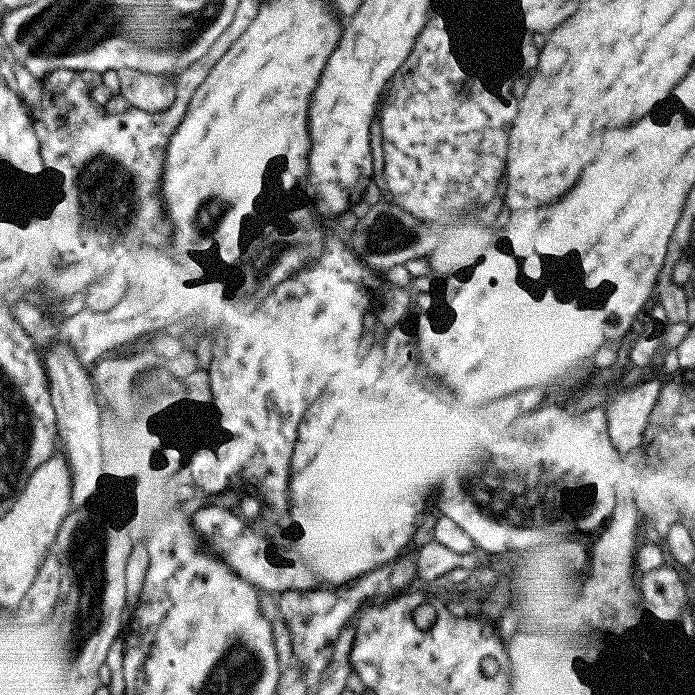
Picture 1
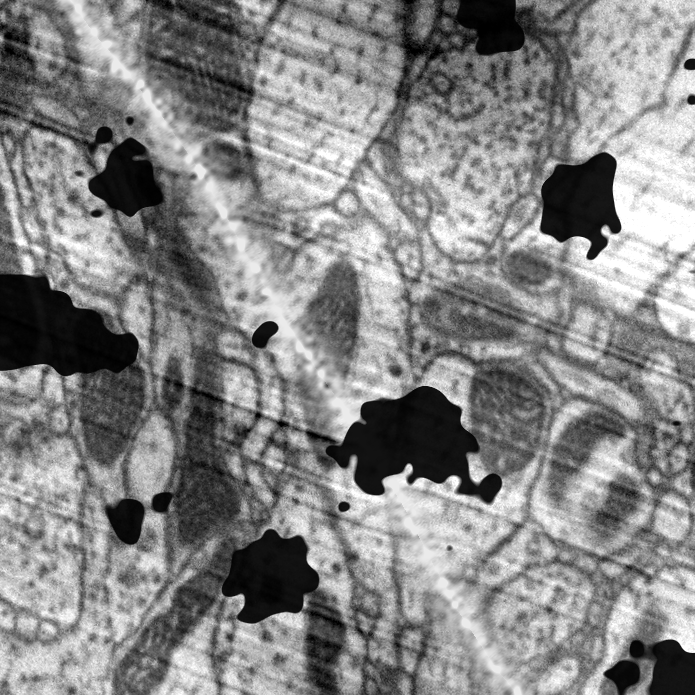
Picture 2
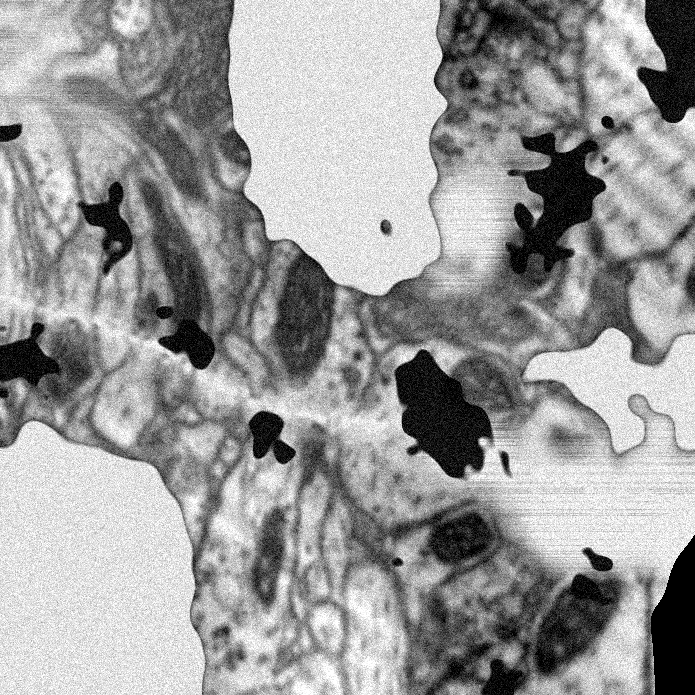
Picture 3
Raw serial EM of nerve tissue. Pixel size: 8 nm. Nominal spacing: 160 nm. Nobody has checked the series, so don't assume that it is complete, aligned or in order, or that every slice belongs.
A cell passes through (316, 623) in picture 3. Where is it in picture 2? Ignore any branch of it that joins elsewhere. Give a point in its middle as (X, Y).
(411, 642)

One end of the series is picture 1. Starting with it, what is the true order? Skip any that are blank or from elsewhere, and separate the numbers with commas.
1, 2, 3

